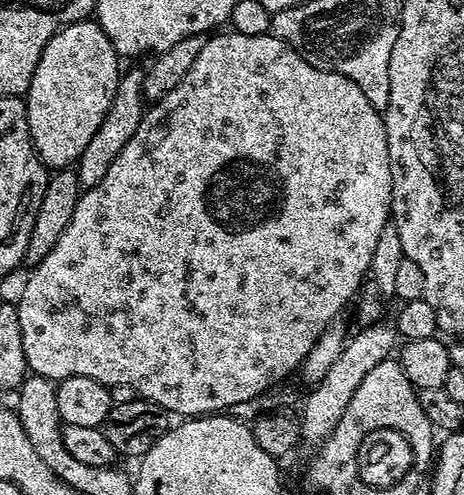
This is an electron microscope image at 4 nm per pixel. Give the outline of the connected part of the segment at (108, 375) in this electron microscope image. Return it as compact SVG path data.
M216 32L216 33L213 33L213 34L212 34L212 35L211 35L211 37L209 37L209 38L208 38L208 39L207 39L207 41L205 41L205 44L204 44L204 47L203 47L203 48L202 48L202 53L200 53L200 55L198 55L198 60L194 60L194 65L192 65L192 67L191 67L191 68L190 68L190 72L186 72L186 77L185 77L185 78L184 78L184 79L183 79L183 80L182 80L182 84L178 84L178 88L174 88L174 92L170 92L170 93L169 93L169 94L168 94L168 95L166 95L166 97L165 97L165 98L162 98L162 99L160 99L160 101L159 101L159 102L157 102L157 103L155 103L155 104L152 104L152 105L149 105L149 106L148 106L148 107L147 107L147 109L145 109L145 112L144 112L144 118L143 118L143 119L142 119L142 121L141 121L141 122L140 122L140 123L139 123L139 124L138 124L138 132L134 132L134 136L130 136L130 144L126 144L126 148L122 148L122 152L118 152L118 156L117 156L117 157L116 157L116 159L115 159L115 160L114 160L114 164L110 164L110 172L106 172L106 176L102 176L102 180L98 180L98 184L97 184L97 185L96 185L96 186L90 186L90 187L87 187L87 189L85 189L85 190L84 190L84 191L83 191L83 193L81 193L81 195L80 195L80 199L79 199L79 200L78 200L78 208L74 208L74 216L73 216L73 218L71 218L71 219L70 219L70 224L66 224L66 232L62 232L62 236L58 236L58 244L54 244L54 248L50 248L50 252L49 252L49 253L48 253L48 255L46 255L46 257L44 257L44 258L43 258L43 259L42 259L42 261L40 261L40 262L39 262L39 264L38 264L38 265L36 265L36 266L33 266L33 267L31 267L31 270L30 270L30 273L32 273L32 275L30 275L30 276L29 276L29 278L28 278L28 279L26 279L26 280L25 280L25 282L24 282L24 287L22 287L22 288L21 288L21 290L20 290L20 302L19 302L19 301L18 301L18 305L17 305L17 306L16 306L16 311L17 311L17 312L18 312L18 321L20 321L20 323L22 323L22 348L23 348L23 349L24 349L24 351L25 351L25 352L26 352L26 360L27 360L27 361L28 361L28 369L29 369L29 371L31 371L31 373L32 373L32 374L33 374L33 375L36 375L36 376L38 376L38 377L44 377L44 378L49 378L49 379L51 379L51 380L52 380L52 382L54 382L54 383L58 383L58 382L61 382L61 381L62 381L62 379L64 379L64 378L69 378L69 377L70 377L70 376L90 376L90 380L98 380L98 381L99 381L99 382L100 382L100 383L101 383L101 384L103 384L103 386L107 386L107 387L109 387L109 388L117 388L117 387L116 387L116 386L129 386L129 388L130 388L130 389L132 389L132 390L136 390L136 391L132 391L132 392L135 392L135 393L136 393L136 394L137 394L137 395L139 395L139 397L141 397L141 398L143 398L143 399L144 399L144 401L146 401L146 402L157 402L157 403L158 403L158 404L159 404L159 406L161 406L161 407L162 407L162 408L163 408L163 409L164 409L164 410L166 410L166 411L168 411L168 413L169 413L169 415L172 415L172 416L176 416L176 414L184 414L184 415L180 415L180 416L207 416L207 415L210 415L210 414L214 414L214 413L217 413L217 412L228 412L228 411L231 411L231 409L232 409L232 406L233 406L233 405L234 405L234 404L242 404L242 400L250 400L250 396L258 396L258 392L266 392L266 391L267 391L267 390L269 390L269 389L270 389L270 387L272 387L272 386L278 386L278 385L281 385L281 383L283 383L283 382L284 382L284 381L285 381L285 379L287 379L287 378L284 378L284 377L286 377L286 376L287 376L287 374L292 374L292 373L294 373L294 372L295 372L295 370L296 370L296 373L297 373L297 371L299 371L299 370L300 370L300 369L301 369L301 366L302 366L302 365L303 365L303 362L304 362L304 357L306 357L306 356L307 356L307 355L308 355L308 353L309 353L309 352L310 352L310 348L314 348L314 344L315 344L315 343L316 343L316 341L318 341L318 340L319 340L319 338L320 338L320 337L321 337L321 336L322 336L322 332L323 332L323 331L324 331L324 330L327 330L327 329L328 329L328 327L329 327L329 326L331 326L331 325L333 325L333 323L335 323L335 322L336 322L336 321L337 321L337 319L339 319L339 318L336 318L336 317L338 317L338 316L339 316L339 314L340 314L340 309L342 309L342 308L343 308L343 306L344 306L344 305L346 305L346 304L347 304L347 302L348 302L348 301L349 301L349 302L348 302L348 305L349 305L349 303L351 303L351 302L352 302L352 301L353 301L353 299L355 299L355 298L356 298L356 297L357 297L357 294L358 294L358 291L359 291L359 289L360 289L360 287L361 287L361 286L363 286L363 285L365 285L365 282L366 282L366 275L367 275L367 274L368 274L368 269L369 269L369 268L370 268L370 256L374 256L374 248L375 248L375 247L376 247L376 245L378 245L378 236L382 236L382 228L386 228L386 224L387 224L387 223L388 223L388 221L390 221L390 215L391 215L391 212L392 212L392 177L391 177L391 176L390 176L390 152L389 152L389 151L388 151L388 145L387 145L387 144L386 144L386 128L385 128L385 127L384 127L384 120L383 120L383 117L382 117L382 114L381 114L381 111L379 111L379 110L376 110L376 109L375 109L375 108L374 108L374 104L370 104L370 100L366 100L366 95L364 95L364 93L363 93L363 92L362 92L362 88L358 88L358 84L354 84L354 80L350 80L350 79L349 79L349 78L347 78L347 77L346 77L346 76L342 76L342 75L341 75L341 74L339 74L339 73L338 73L338 72L330 72L330 71L329 71L329 70L323 70L323 69L322 69L322 68L314 68L314 64L310 64L310 63L309 63L309 62L308 62L308 61L306 61L306 60L305 60L305 59L304 59L304 57L302 57L302 55L301 55L301 54L299 54L299 52L298 52L298 51L297 51L297 50L296 50L296 49L295 49L295 48L294 48L294 47L292 47L292 46L287 46L287 45L286 45L286 43L285 43L285 42L283 42L283 41L282 41L282 40L278 40L278 39L277 39L277 38L276 38L276 37L274 37L274 36L273 36L273 34L271 34L271 33L270 33L270 32L269 32L269 33L267 33L267 34L259 34L259 35L258 35L258 36L246 36L246 35L245 35L245 34L237 34L237 33L235 33L235 32L227 32L227 33L228 33L228 34L220 34L220 33L224 33L224 32Z

